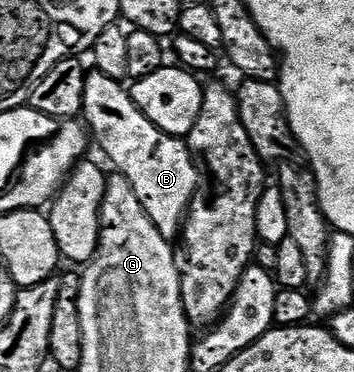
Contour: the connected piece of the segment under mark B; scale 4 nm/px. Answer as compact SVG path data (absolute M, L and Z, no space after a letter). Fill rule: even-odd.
M95 69L89 70L82 119L91 138L100 142L101 149L116 166L113 168L125 175L134 193L138 193L138 201L142 201L142 209L146 209L158 233L172 241L183 228L188 207L196 196L202 175L187 142L159 131L138 109L138 105L134 105L129 88L124 86L119 79L106 77Z

